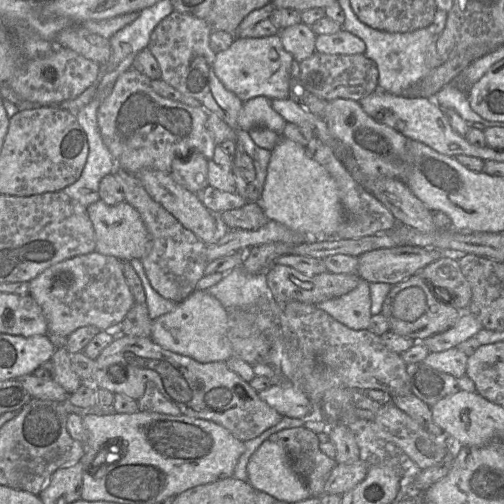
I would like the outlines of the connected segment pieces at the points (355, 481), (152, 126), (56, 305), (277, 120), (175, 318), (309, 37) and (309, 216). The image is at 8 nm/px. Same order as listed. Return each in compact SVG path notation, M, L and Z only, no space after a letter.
M365 459L352 464L337 464L325 483L325 494L342 496L365 479L369 467Z
M133 69L116 80L111 94L97 111L98 127L104 144L119 168L136 175L142 169L170 173L172 161L197 151L212 160L217 144L206 129L208 112L164 98L151 87L151 79Z
M94 251L54 264L29 281L29 295L42 308L48 334L68 337L83 326L116 330L134 303L122 266L118 258Z
M257 96L243 102L238 114L238 125L249 131L253 128L266 128L282 135L287 121L271 105L271 99Z
M195 290L175 309L152 322L152 340L166 350L188 356L201 363L226 361L233 355L228 339L228 311L205 290Z
M303 22L280 30L279 37L284 49L299 63L316 52L317 35Z
M284 136L271 150L258 204L269 220L312 236L316 241L333 238L346 219L335 179L324 166L308 155L306 147Z

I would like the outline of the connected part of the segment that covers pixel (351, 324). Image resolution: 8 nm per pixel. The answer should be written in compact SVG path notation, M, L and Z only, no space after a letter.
M361 280L349 293L318 303L316 306L350 329L366 330L372 316L369 284Z

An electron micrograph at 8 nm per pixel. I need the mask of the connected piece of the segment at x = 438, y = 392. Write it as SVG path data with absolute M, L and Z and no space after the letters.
M423 362L406 365L411 392L429 407L460 389L457 379Z

